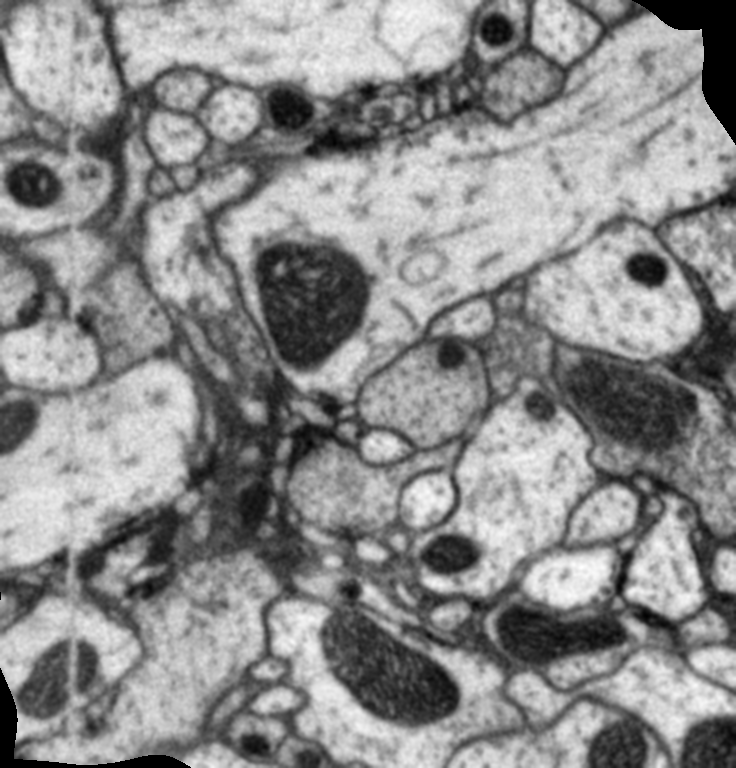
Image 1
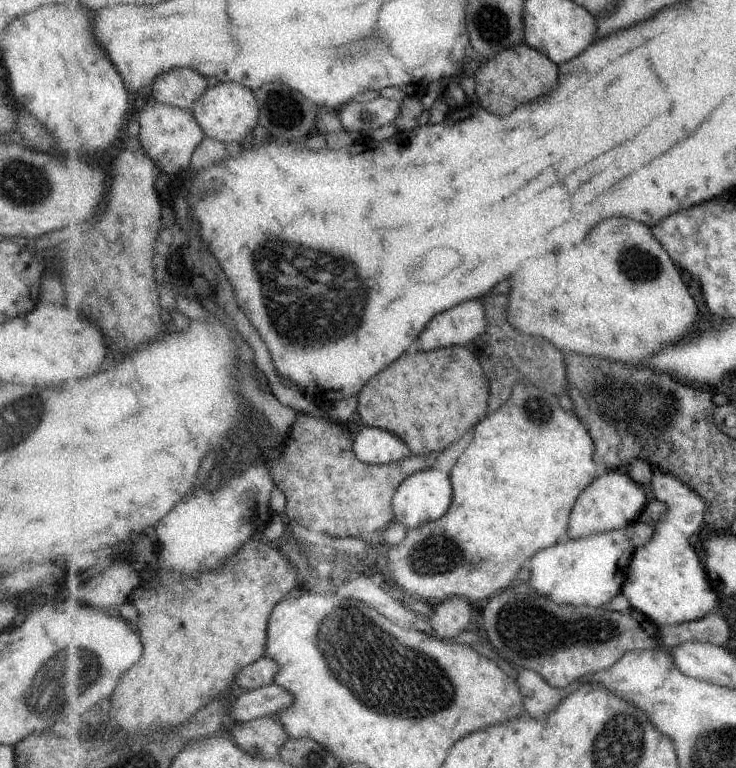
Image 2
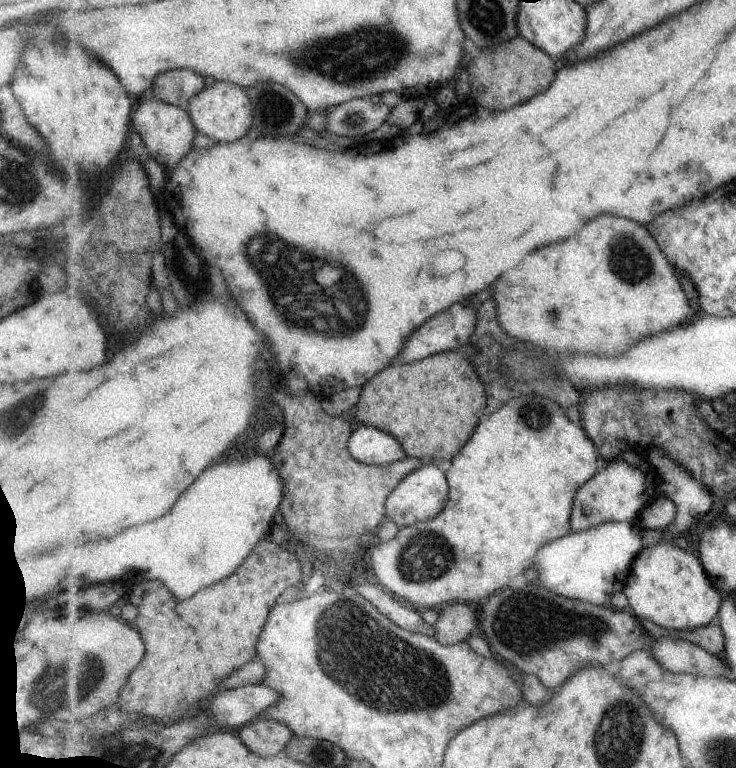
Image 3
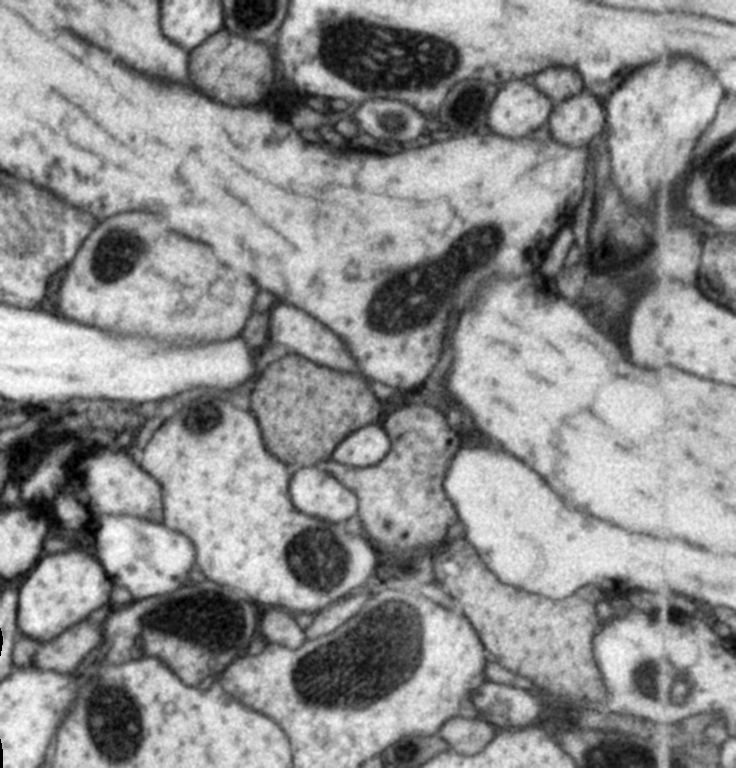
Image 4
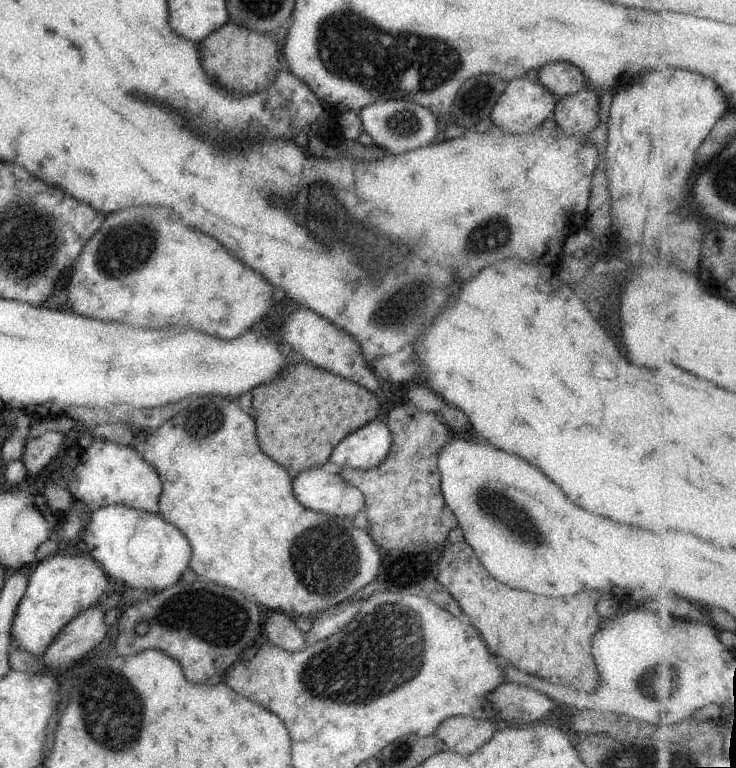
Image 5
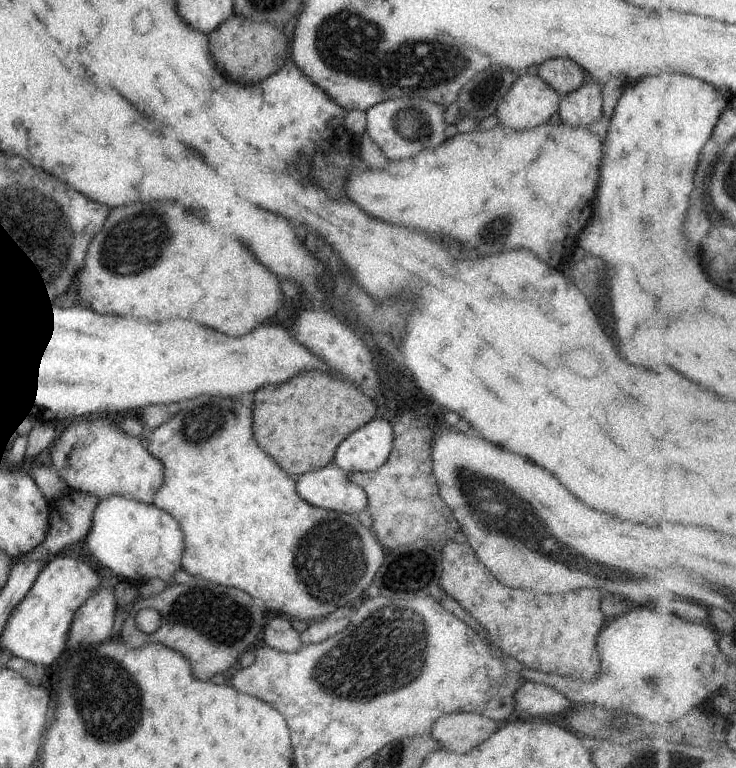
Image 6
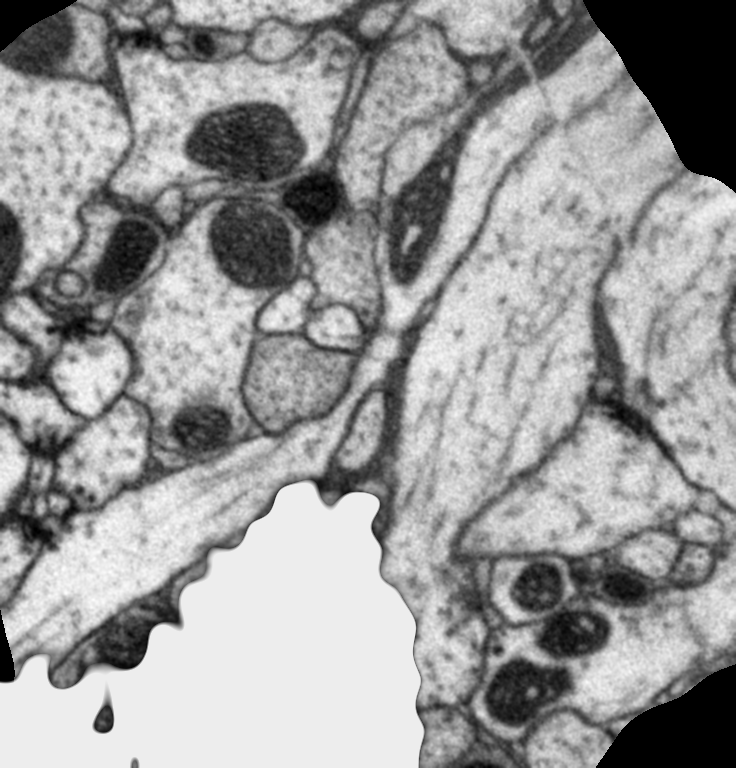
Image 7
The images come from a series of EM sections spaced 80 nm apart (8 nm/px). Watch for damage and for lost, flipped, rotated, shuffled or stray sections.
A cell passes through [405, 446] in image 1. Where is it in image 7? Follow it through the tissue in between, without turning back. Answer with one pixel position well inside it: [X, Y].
[336, 327]

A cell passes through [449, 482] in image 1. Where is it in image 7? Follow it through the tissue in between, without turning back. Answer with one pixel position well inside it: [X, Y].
[286, 312]

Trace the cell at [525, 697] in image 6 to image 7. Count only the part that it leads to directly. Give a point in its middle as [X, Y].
[377, 18]

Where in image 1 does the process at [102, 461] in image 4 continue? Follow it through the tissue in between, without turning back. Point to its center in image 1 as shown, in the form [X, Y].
[610, 512]

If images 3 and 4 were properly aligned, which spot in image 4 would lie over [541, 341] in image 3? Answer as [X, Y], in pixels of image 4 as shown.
[194, 341]

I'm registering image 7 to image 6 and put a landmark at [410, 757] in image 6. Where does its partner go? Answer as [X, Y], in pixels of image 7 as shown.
[222, 38]

